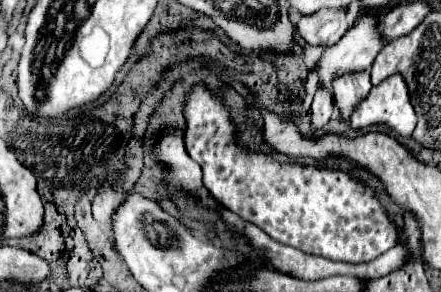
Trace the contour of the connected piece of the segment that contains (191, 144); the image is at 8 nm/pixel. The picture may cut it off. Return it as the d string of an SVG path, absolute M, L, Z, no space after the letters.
M204 85L194 87L192 95L186 99L184 115L188 123L184 133L186 151L202 167L206 189L230 211L264 229L272 239L278 239L280 243L300 249L304 253L346 263L368 263L398 243L396 227L384 215L384 209L374 197L372 189L362 187L352 175L320 167L280 165L270 155L246 153L240 145L236 145L234 129L228 117L228 107Z

